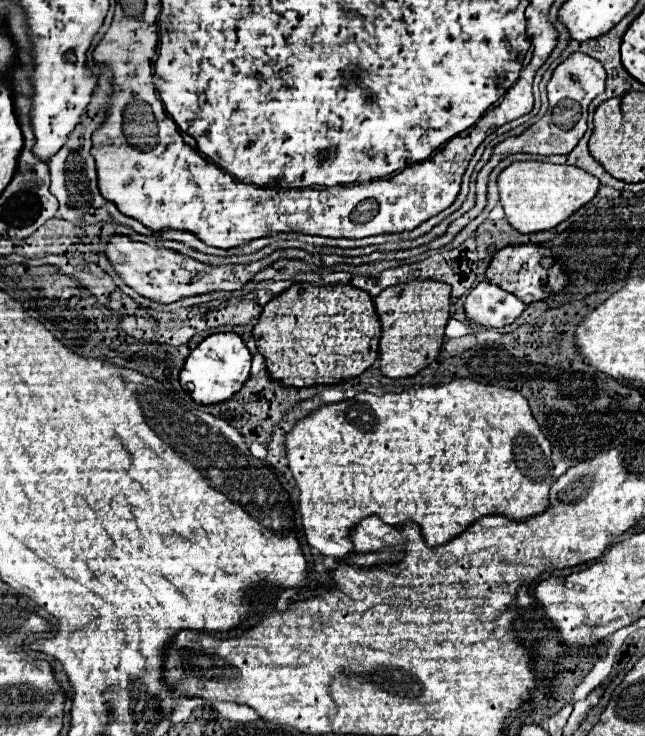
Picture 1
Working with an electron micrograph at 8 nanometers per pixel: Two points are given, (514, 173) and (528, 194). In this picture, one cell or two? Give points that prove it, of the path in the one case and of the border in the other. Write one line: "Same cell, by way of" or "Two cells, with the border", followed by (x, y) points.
Same cell, by way of (523, 183)

